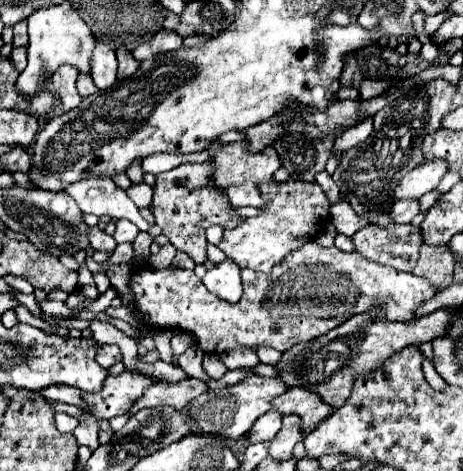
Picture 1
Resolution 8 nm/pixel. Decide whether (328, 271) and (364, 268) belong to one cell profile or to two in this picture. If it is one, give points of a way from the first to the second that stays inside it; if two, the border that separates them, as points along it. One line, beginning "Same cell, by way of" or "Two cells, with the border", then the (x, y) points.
Same cell, by way of (347, 264)

